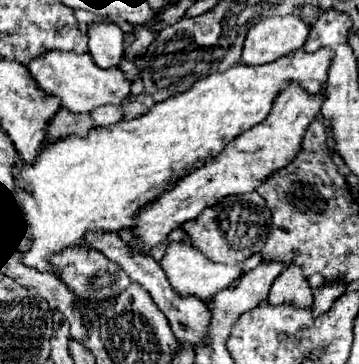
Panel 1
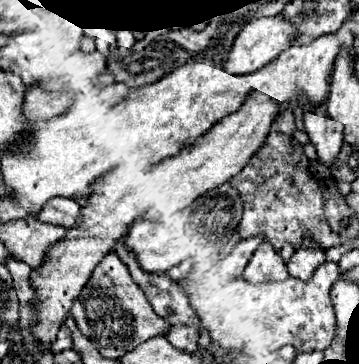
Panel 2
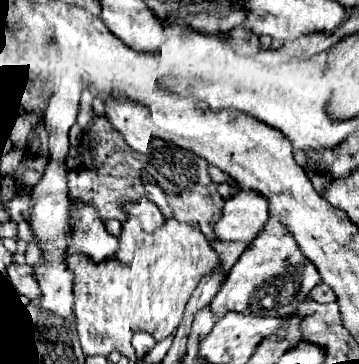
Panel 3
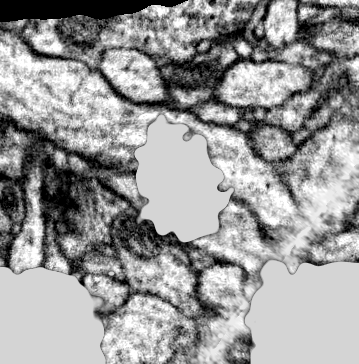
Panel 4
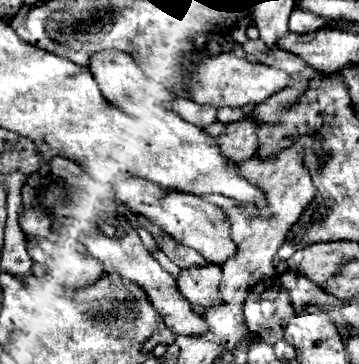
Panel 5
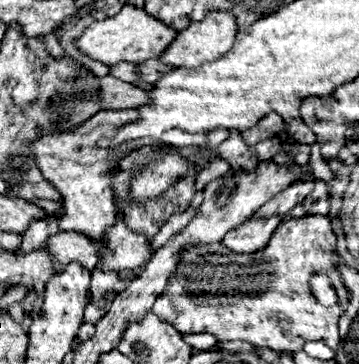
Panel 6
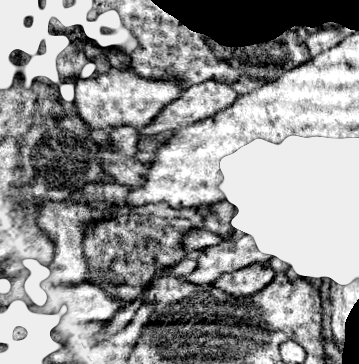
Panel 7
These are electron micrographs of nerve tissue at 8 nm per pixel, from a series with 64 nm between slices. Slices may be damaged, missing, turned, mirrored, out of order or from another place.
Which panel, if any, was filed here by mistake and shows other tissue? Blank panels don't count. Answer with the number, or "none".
none

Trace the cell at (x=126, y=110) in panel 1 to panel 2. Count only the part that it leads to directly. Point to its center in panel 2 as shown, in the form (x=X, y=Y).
(x=112, y=93)

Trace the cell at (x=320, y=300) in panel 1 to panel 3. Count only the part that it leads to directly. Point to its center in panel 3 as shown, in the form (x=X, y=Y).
(x=90, y=236)

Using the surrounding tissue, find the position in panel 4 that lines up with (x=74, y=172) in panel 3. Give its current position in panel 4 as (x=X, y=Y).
(x=52, y=226)

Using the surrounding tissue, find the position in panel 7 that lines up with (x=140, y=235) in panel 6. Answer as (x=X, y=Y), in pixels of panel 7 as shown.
(x=121, y=291)

